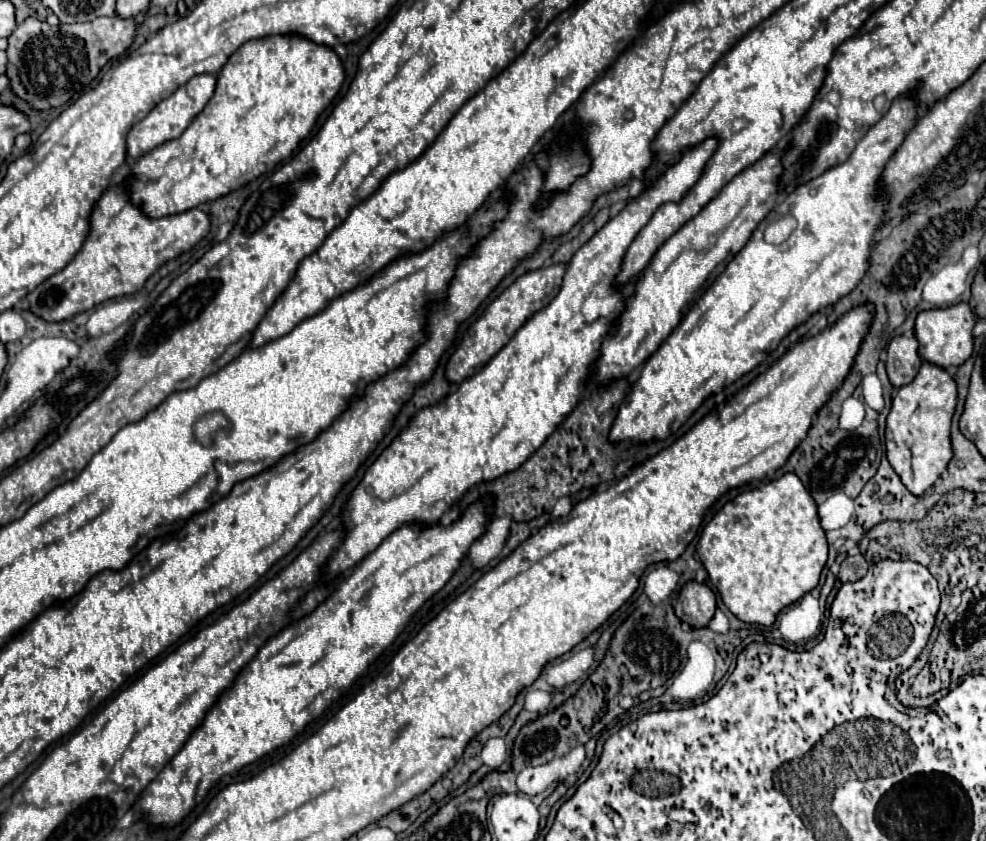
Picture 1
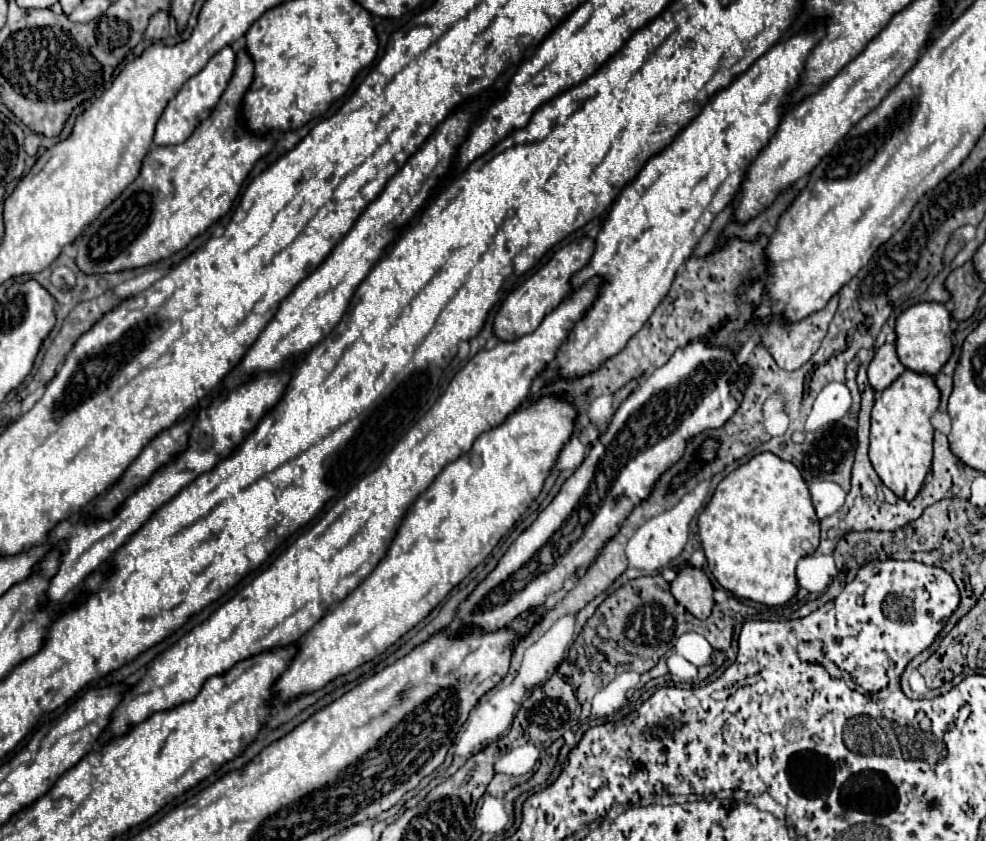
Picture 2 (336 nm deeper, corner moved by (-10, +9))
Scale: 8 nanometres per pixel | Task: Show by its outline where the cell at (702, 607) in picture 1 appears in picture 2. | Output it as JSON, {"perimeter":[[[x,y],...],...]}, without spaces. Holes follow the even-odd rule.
{"perimeter":[[[694,566],[682,568],[676,580],[670,584],[670,592],[676,598],[676,602],[682,604],[698,620],[706,620],[710,616],[714,606],[714,590],[708,576],[702,570]]]}

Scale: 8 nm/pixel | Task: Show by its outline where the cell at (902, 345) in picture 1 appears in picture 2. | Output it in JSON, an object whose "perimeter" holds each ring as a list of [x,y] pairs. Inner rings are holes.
{"perimeter":[[[884,344],[876,350],[876,354],[868,366],[868,382],[876,392],[882,392],[902,372],[904,372],[904,366],[900,366],[900,360],[896,358],[894,344]]]}

